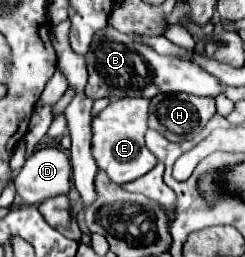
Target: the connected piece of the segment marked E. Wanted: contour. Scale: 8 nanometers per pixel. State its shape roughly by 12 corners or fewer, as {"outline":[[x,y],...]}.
{"outline":[[143,97],[111,101],[93,119],[97,167],[119,185],[157,165],[145,145]]}

